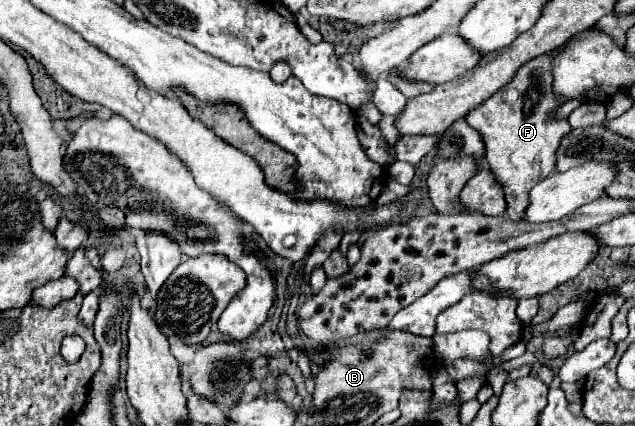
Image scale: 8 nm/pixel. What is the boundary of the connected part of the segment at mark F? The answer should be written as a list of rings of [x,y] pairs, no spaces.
[[[548,55],[532,59],[524,63],[512,81],[508,81],[502,89],[498,89],[484,105],[480,103],[466,115],[466,123],[480,131],[486,143],[486,161],[496,175],[496,179],[504,185],[504,195],[508,209],[504,217],[514,223],[526,223],[524,211],[528,207],[530,189],[538,179],[544,179],[556,169],[556,151],[564,135],[568,135],[568,121],[546,121],[546,115],[560,107],[562,101],[552,97],[552,75]]]

